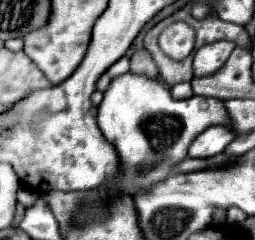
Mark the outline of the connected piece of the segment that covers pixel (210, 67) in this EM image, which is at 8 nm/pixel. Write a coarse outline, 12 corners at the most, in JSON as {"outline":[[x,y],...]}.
{"outline":[[211,43],[195,53],[195,77],[215,73],[233,43]]}

